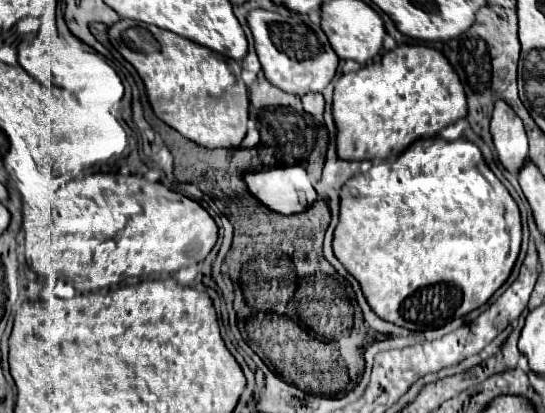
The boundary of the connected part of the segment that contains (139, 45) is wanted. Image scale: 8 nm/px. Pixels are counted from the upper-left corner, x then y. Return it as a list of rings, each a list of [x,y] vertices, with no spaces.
[[[120,19],[108,29],[112,47],[138,71],[144,81],[148,101],[166,125],[176,129],[182,137],[208,147],[230,149],[240,147],[246,137],[248,123],[248,89],[240,77],[240,63],[192,43],[172,31],[156,25]]]

